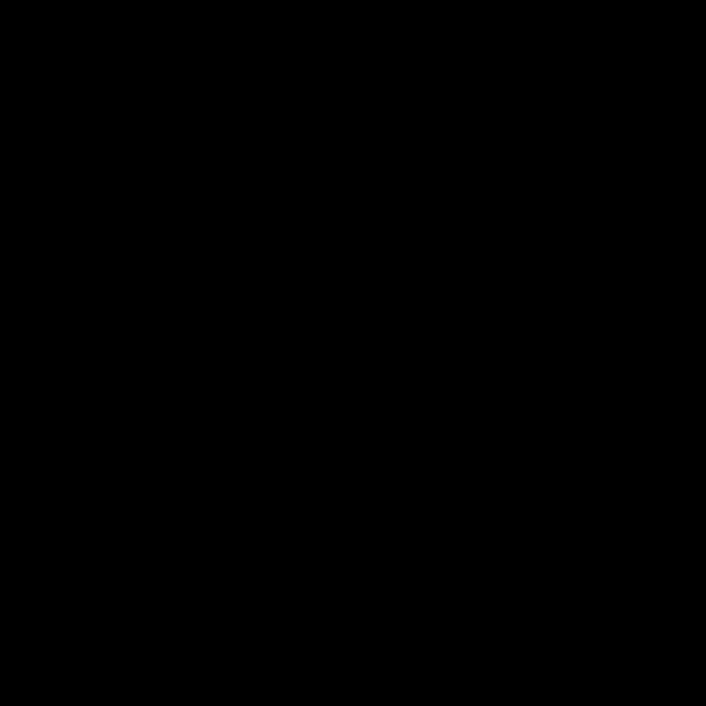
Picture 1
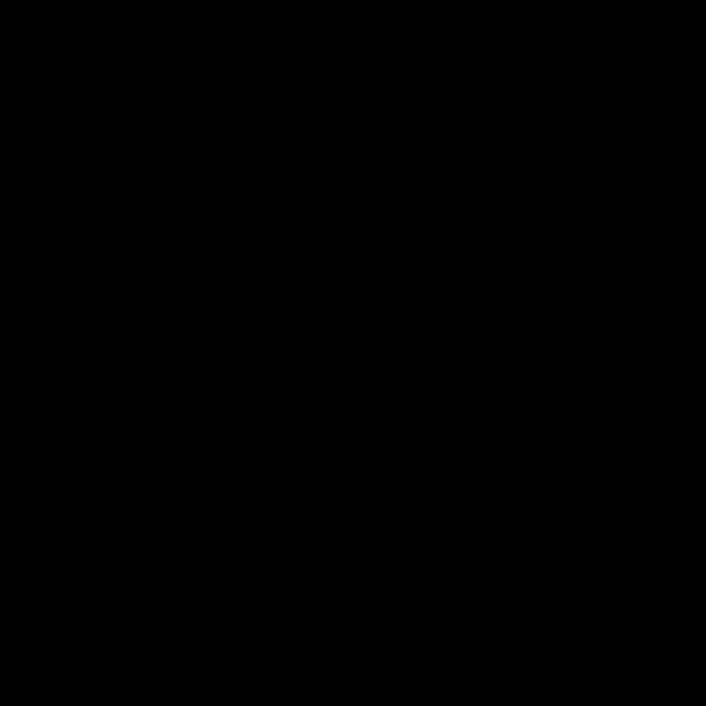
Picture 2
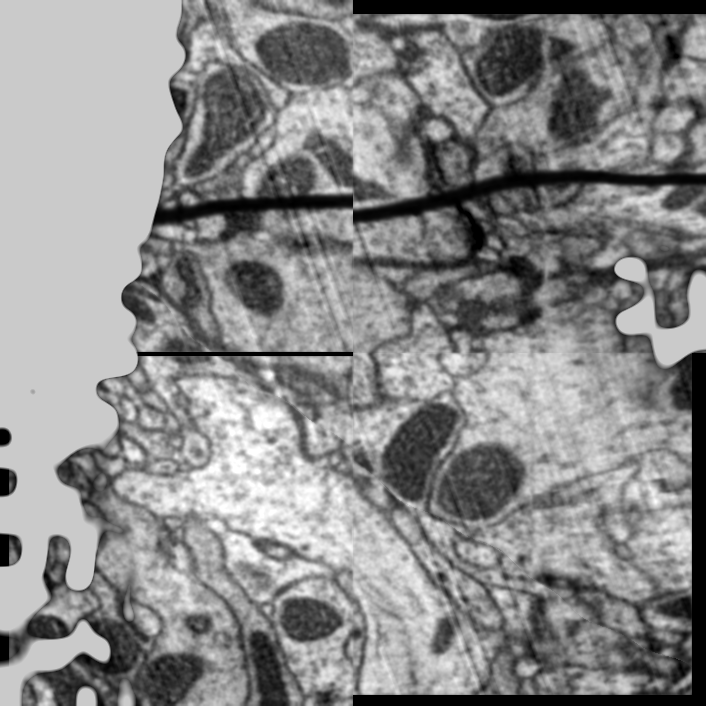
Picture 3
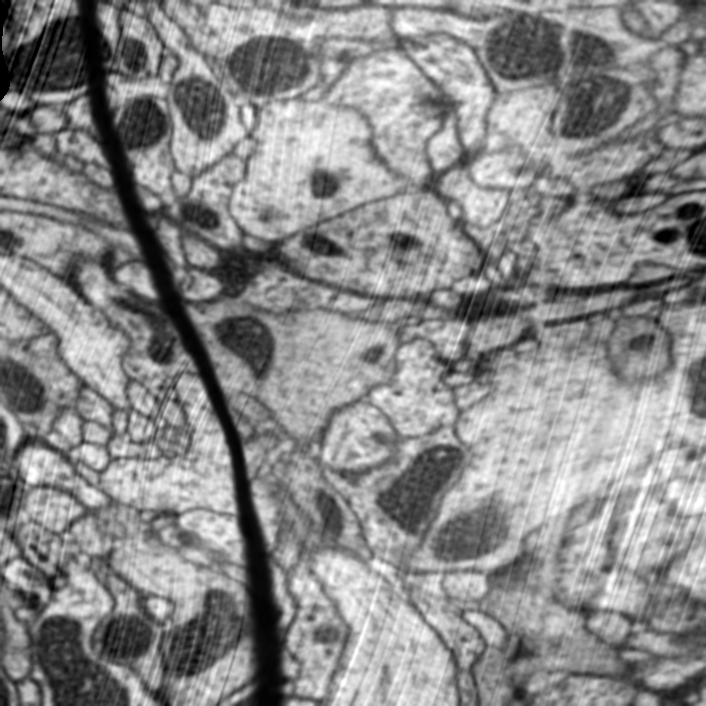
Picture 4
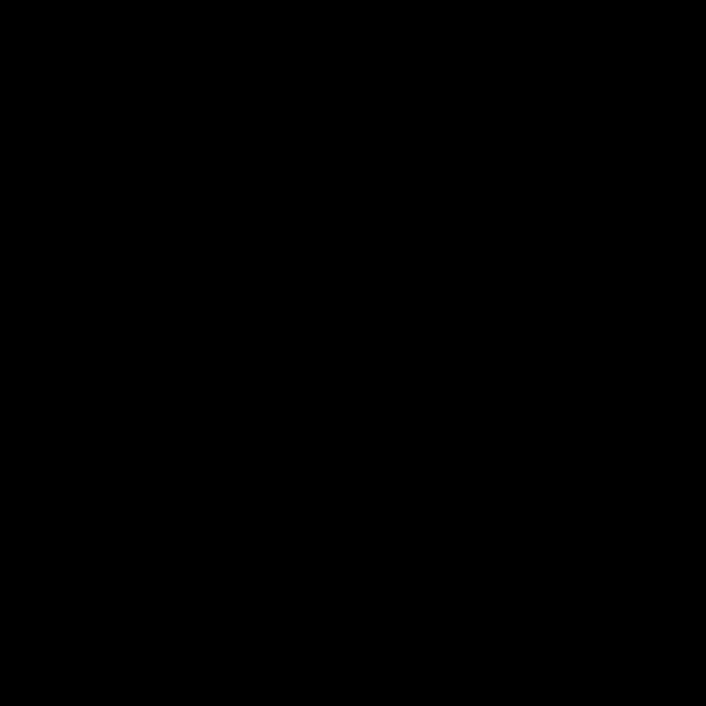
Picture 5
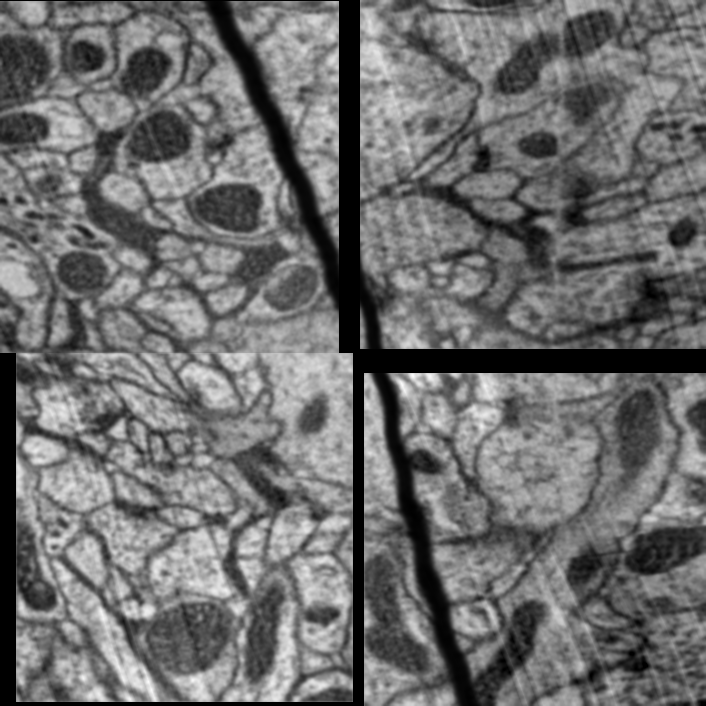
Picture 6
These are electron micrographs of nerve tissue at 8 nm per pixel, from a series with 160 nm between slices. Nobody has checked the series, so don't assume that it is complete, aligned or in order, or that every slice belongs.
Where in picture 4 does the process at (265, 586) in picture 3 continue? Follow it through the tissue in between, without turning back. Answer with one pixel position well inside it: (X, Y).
(209, 538)

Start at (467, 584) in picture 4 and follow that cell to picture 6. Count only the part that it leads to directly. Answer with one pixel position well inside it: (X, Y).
(475, 618)

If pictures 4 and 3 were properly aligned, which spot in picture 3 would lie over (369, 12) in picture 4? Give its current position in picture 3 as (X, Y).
(383, 30)

